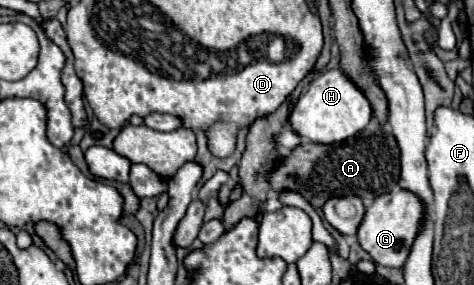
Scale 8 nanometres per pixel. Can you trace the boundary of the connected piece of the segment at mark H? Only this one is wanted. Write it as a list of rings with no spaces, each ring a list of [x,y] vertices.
[[[332,68],[320,72],[310,82],[308,90],[300,96],[290,114],[290,128],[298,132],[302,138],[308,138],[312,142],[334,144],[366,128],[370,120],[372,120],[372,106],[366,94],[340,68]]]

